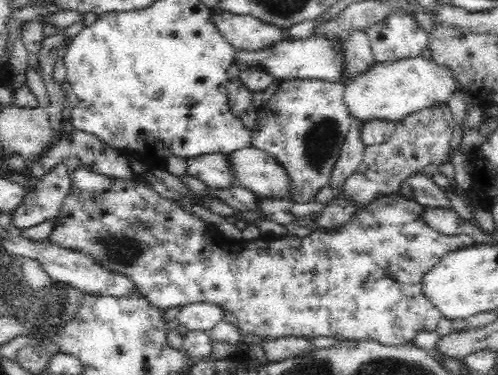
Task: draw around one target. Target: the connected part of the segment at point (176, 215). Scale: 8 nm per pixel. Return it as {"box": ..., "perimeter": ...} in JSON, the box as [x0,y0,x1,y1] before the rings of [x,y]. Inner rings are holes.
{"box":[45,167,475,346],"perimeter":[[[79,167],[74,173],[70,174],[70,179],[72,180],[72,187],[70,187],[68,197],[64,199],[60,213],[54,219],[52,231],[45,237],[45,241],[67,250],[83,253],[84,256],[90,257],[94,264],[101,266],[106,271],[128,276],[145,298],[154,307],[162,311],[170,308],[181,308],[196,302],[219,305],[236,317],[236,338],[241,339],[246,339],[246,337],[255,337],[256,340],[271,340],[279,337],[304,337],[306,339],[332,337],[332,339],[339,340],[374,340],[382,345],[389,346],[410,344],[410,341],[420,331],[434,331],[438,327],[438,321],[442,319],[438,309],[420,291],[421,277],[430,268],[437,265],[447,253],[475,245],[473,239],[464,233],[447,236],[432,229],[420,217],[424,207],[415,201],[404,198],[400,193],[378,197],[376,201],[372,201],[370,207],[355,213],[348,223],[334,229],[332,233],[322,233],[315,230],[304,237],[297,237],[296,235],[291,237],[283,236],[272,241],[268,240],[268,235],[260,235],[255,240],[239,242],[237,240],[226,241],[215,226],[197,216],[192,210],[188,210],[184,206],[184,202],[178,203],[174,199],[162,197],[146,181],[106,177],[84,167]]]}

